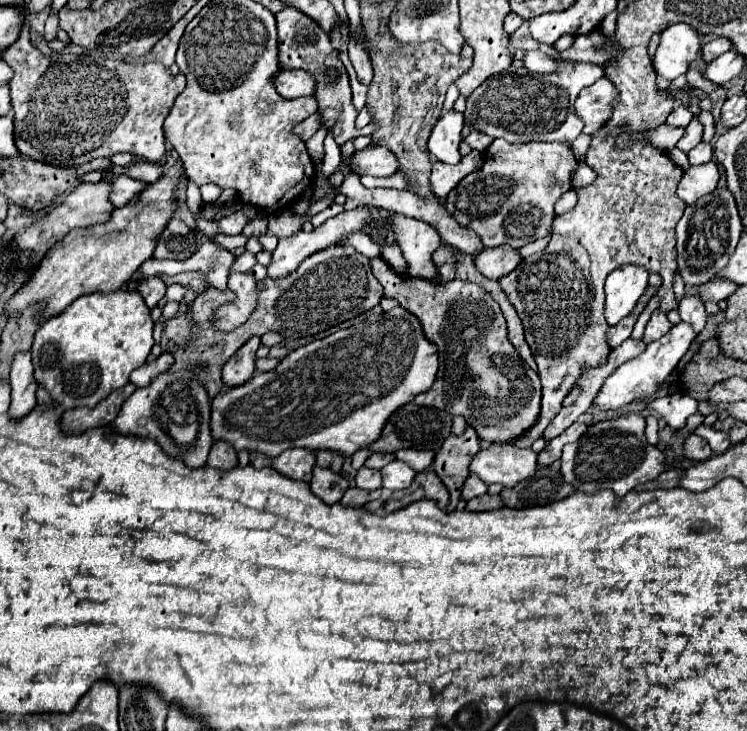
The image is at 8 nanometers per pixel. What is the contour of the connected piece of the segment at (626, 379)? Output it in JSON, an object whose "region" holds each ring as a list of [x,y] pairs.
{"region":[[[681,320],[679,324],[675,324],[663,338],[651,342],[641,356],[637,356],[637,358],[625,362],[623,366],[619,366],[611,374],[611,378],[607,378],[605,384],[601,386],[599,394],[595,396],[595,404],[599,408],[603,408],[603,410],[609,410],[609,408],[617,410],[621,406],[631,404],[633,400],[635,402],[649,400],[657,392],[657,388],[665,382],[665,378],[675,370],[675,366],[679,364],[679,360],[687,354],[687,350],[689,350],[689,346],[691,346],[691,342],[693,342],[695,336],[697,336],[695,330],[691,330],[691,326],[687,326],[687,322]]]}

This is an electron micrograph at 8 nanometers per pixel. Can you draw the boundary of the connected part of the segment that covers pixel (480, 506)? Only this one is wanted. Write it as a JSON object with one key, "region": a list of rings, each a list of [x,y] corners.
{"region":[[[483,494],[483,496],[477,496],[477,498],[467,502],[469,512],[489,512],[489,510],[495,510],[499,506],[501,506],[501,496],[499,494],[495,494],[495,496]]]}

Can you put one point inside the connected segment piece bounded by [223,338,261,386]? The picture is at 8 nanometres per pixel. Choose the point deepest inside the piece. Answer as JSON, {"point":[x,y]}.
{"point":[239,369]}

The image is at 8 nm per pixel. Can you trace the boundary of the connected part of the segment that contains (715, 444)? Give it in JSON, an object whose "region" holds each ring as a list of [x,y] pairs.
{"region":[[[703,424],[695,430],[695,434],[699,434],[701,438],[705,438],[705,440],[709,442],[709,446],[711,446],[713,454],[723,454],[723,452],[731,446],[731,442],[729,442],[729,436],[727,436],[727,434],[715,432],[713,428],[707,428],[707,426],[703,426]]]}

